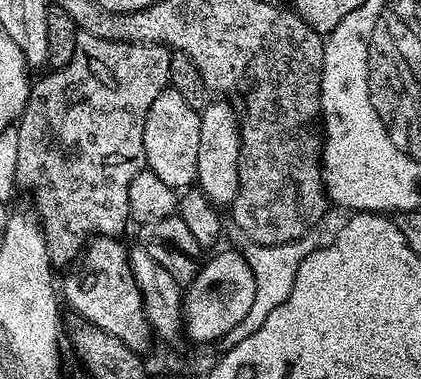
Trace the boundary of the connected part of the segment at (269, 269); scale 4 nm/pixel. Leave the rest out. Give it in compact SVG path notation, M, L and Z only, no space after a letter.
M313 229L305 233L301 239L295 239L277 247L262 247L259 243L249 242L248 248L243 248L243 257L250 265L256 282L254 305L250 305L250 313L242 317L242 321L238 321L238 325L234 325L230 333L224 335L222 343L225 348L246 341L246 337L251 337L266 321L266 317L270 317L270 313L274 313L274 309L278 309L278 305L282 305L282 301L290 297L290 291L294 289L294 279L298 277L298 269L301 268L302 261L306 261L306 257L310 257L310 253L324 246L325 242L326 236L320 232L320 229Z

